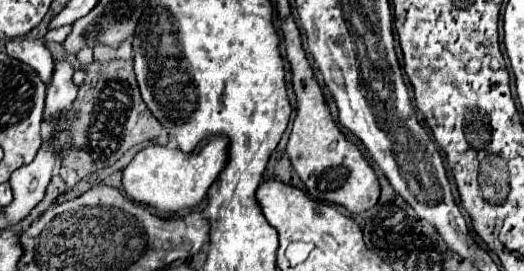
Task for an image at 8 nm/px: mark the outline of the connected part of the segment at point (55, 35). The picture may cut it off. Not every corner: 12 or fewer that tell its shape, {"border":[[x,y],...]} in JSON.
{"border":[[72,26],[54,28],[44,36],[46,42],[64,42]]}

